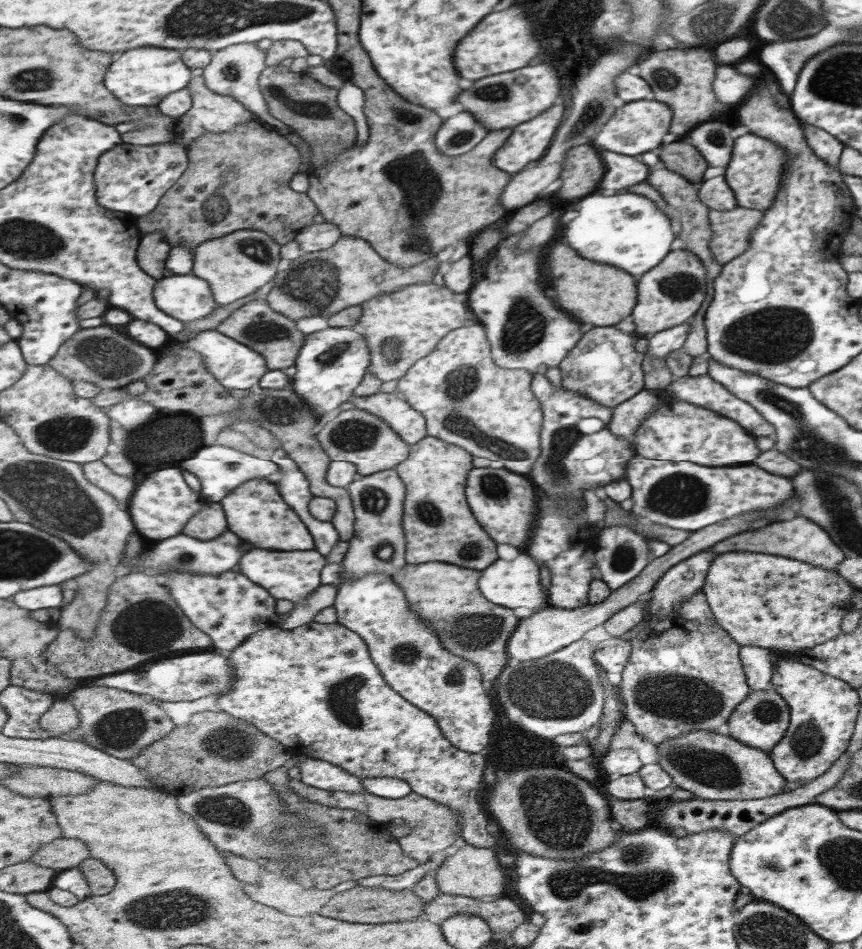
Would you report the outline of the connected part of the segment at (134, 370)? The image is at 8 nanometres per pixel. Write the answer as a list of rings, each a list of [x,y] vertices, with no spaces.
[[[107,324],[81,329],[62,345],[59,353],[49,364],[74,382],[92,382],[105,390],[124,389],[135,381],[143,381],[155,368],[159,354],[152,348],[143,346],[129,334]]]

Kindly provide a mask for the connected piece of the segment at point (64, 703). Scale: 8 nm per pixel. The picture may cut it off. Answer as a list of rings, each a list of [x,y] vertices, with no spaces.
[[[56,700],[50,710],[42,716],[40,724],[52,736],[59,737],[79,728],[80,712],[71,700]]]

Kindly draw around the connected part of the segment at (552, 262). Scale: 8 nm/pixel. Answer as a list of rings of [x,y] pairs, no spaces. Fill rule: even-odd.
[[[558,240],[555,242],[557,246],[553,246],[544,257],[544,270],[547,268],[544,279],[547,280],[547,286],[551,290],[549,296],[555,298],[555,304],[559,304],[559,308],[575,316],[575,320],[579,320],[581,324],[599,327],[613,326],[631,314],[631,308],[634,308],[638,296],[635,294],[635,280],[631,278],[631,274],[619,268],[585,260],[577,256],[575,250],[571,250],[566,242]]]

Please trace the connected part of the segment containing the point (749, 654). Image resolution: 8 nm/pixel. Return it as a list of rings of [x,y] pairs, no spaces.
[[[741,646],[740,657],[750,691],[766,690],[773,678],[777,650],[760,646]]]

